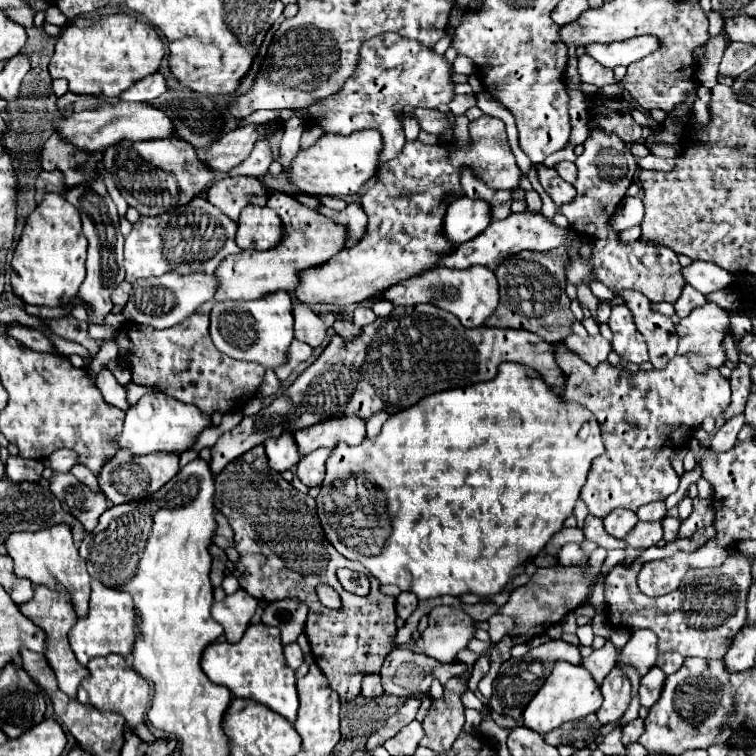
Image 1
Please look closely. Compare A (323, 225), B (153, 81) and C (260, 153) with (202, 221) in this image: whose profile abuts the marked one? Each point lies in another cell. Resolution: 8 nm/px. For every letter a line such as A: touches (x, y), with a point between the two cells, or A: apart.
A: touches (225, 258)
B: apart
C: apart

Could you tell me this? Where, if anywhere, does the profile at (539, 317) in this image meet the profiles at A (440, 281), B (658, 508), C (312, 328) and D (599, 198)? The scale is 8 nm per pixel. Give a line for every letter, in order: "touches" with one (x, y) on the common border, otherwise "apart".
A: touches (497, 297)
B: apart
C: apart
D: touches (565, 270)

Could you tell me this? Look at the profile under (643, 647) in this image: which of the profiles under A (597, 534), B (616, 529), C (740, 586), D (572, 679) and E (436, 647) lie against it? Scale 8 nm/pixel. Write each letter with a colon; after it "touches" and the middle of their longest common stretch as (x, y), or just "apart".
A: apart
B: apart
C: touches (653, 635)
D: apart
E: apart

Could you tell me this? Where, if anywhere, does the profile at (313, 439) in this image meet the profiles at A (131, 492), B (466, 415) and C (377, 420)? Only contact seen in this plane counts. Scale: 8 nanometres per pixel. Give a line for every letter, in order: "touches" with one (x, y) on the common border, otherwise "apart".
A: apart
B: touches (347, 443)
C: touches (365, 428)

